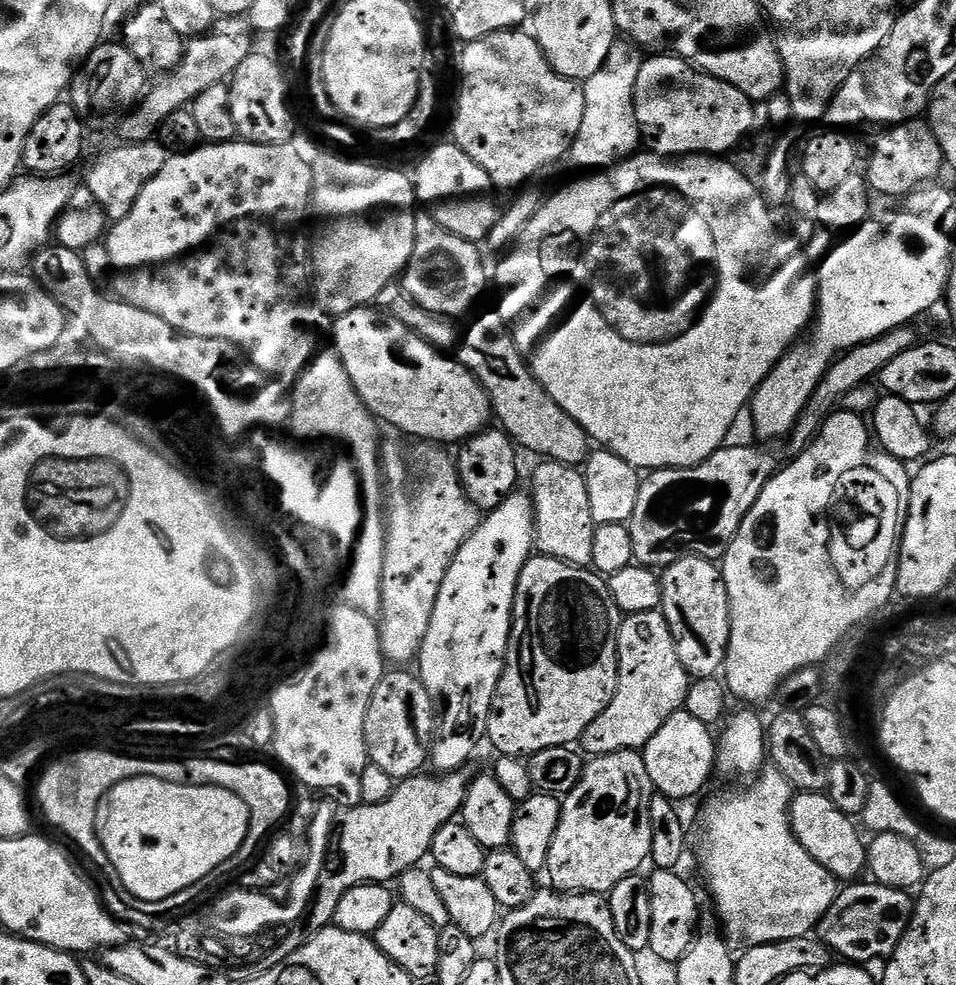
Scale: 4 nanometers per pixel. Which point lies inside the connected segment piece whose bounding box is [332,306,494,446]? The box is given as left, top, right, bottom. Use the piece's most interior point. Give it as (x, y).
(410, 384)

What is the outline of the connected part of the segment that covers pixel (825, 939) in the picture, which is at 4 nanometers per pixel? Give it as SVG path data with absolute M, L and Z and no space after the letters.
M852 882L841 887L836 901L826 910L818 925L818 938L841 961L857 966L871 965L871 960L887 961L896 952L898 942L912 921L914 896L911 891L885 884Z

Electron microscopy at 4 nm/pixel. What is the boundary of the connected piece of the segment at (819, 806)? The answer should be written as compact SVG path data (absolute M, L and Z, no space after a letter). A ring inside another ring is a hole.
M823 791L802 792L793 795L792 805L788 811L790 822L798 842L830 874L840 882L852 882L865 875L868 867L868 849L866 840L860 837L861 829L853 817L842 814L834 802ZM856 824L857 828L856 829Z

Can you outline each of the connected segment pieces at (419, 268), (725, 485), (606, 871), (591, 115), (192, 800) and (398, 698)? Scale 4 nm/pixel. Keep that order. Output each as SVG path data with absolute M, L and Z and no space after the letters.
M424 210L416 217L414 226L414 250L408 263L408 267L402 273L402 287L404 293L414 301L422 310L426 310L432 316L452 318L448 316L464 316L484 296L484 291L490 284L490 272L484 269L484 260L475 243L442 226L442 222L435 220L431 212Z
M748 444L719 448L713 456L689 468L655 469L649 475L652 477L649 480L647 477L641 483L638 506L634 506L634 514L627 523L634 538L635 563L653 570L663 570L687 556L713 562L723 561L730 542L734 542L734 534L738 534L738 526L742 526L754 502L758 502L758 494L762 494L766 482L777 471L774 453L764 448L751 448Z
M639 751L615 752L589 759L578 786L563 797L560 805L560 821L554 842L550 842L546 869L546 876L552 879L551 887L564 894L607 894L622 878L637 875L644 860L646 864L652 855L648 803L653 795L650 774L646 774L646 762Z
M617 38L602 62L602 70L583 81L586 114L582 114L582 130L572 143L570 161L576 168L603 170L627 160L641 147L640 127L634 110L634 86L638 86L638 70L642 70L645 53L627 38Z
M139 776L123 780L109 790L98 831L102 846L129 897L158 902L208 880L215 868L223 869L230 857L238 854L248 837L248 811L246 802L242 802L238 794L230 794L230 790L191 782L171 784L158 778Z
M408 670L389 671L378 682L378 686L374 690L374 698L370 702L366 714L364 737L368 747L369 761L382 770L386 770L386 774L390 774L392 779L397 782L417 775L423 769L420 767L429 763L437 719L438 713L432 703L432 696L425 690L421 680L413 673L411 676Z

